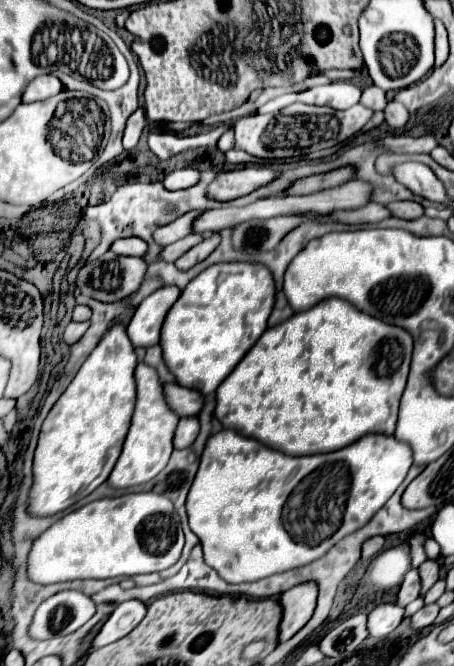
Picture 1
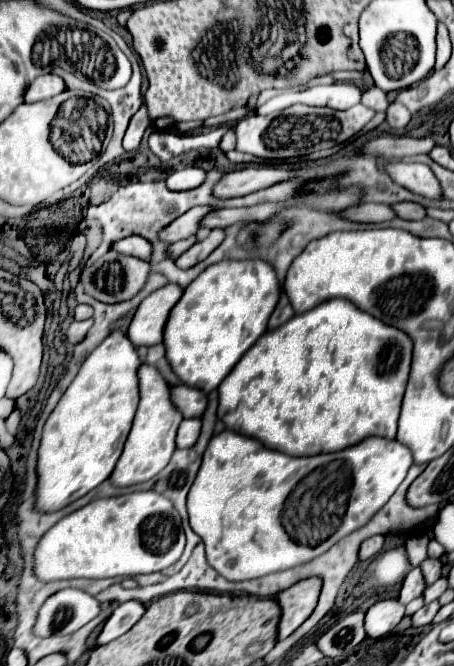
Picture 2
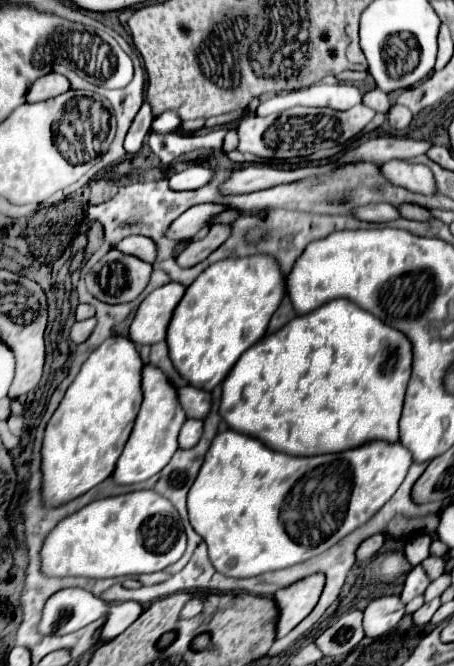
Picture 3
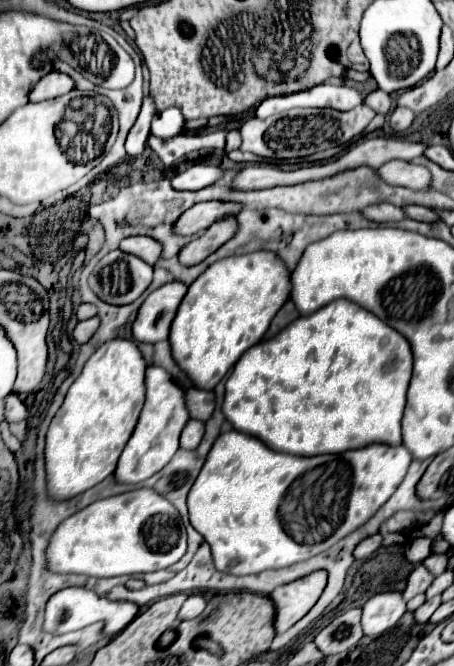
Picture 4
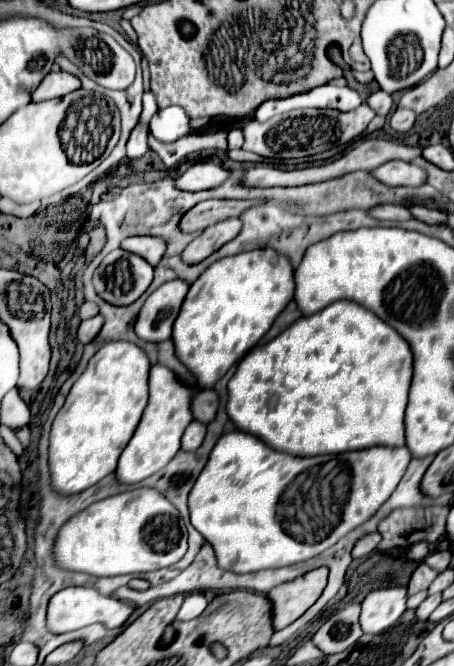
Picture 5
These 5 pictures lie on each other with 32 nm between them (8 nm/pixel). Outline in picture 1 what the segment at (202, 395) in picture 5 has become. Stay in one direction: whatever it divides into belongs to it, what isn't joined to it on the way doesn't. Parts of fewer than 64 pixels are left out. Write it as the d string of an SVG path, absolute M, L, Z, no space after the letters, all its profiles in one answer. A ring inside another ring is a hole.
M164 384L166 402L180 416L198 416L204 406L204 396L198 390L184 388L180 384Z

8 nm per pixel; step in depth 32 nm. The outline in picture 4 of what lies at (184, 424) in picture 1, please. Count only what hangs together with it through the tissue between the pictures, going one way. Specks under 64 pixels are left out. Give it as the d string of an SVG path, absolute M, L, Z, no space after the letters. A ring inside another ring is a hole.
M190 420L190 422L186 424L182 436L180 436L180 448L184 448L184 450L194 450L194 448L200 444L202 436L204 436L204 422L200 422L200 420Z

